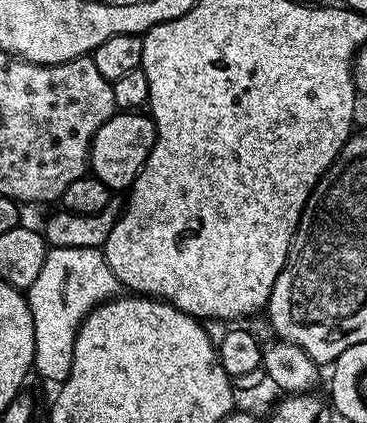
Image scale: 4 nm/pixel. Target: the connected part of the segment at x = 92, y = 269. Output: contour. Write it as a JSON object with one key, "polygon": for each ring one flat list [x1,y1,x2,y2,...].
{"polygon":[[51,247,40,276,25,293,33,313,34,372,55,385,67,380,72,368,73,345,84,317,103,302,116,298,120,291,121,285,100,248]]}

